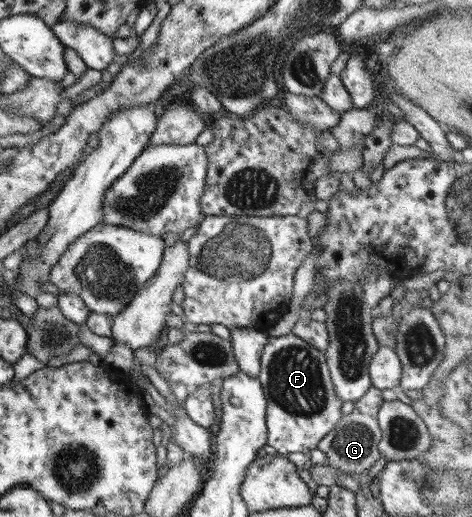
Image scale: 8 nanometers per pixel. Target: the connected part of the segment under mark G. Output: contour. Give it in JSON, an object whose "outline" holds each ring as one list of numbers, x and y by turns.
{"outline":[[371,386,365,395,353,403,352,411,342,415,336,425,319,440,316,449,325,453,328,466,341,469,356,477,366,472,367,468,379,459,377,444,380,442,380,428,376,412,383,402,380,391]]}

